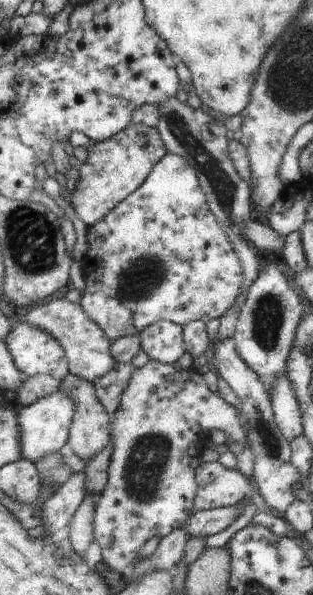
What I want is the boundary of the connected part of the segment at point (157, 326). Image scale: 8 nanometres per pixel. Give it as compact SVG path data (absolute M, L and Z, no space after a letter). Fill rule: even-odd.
M162 320L143 329L139 334L142 350L152 361L174 365L186 353L184 327Z

